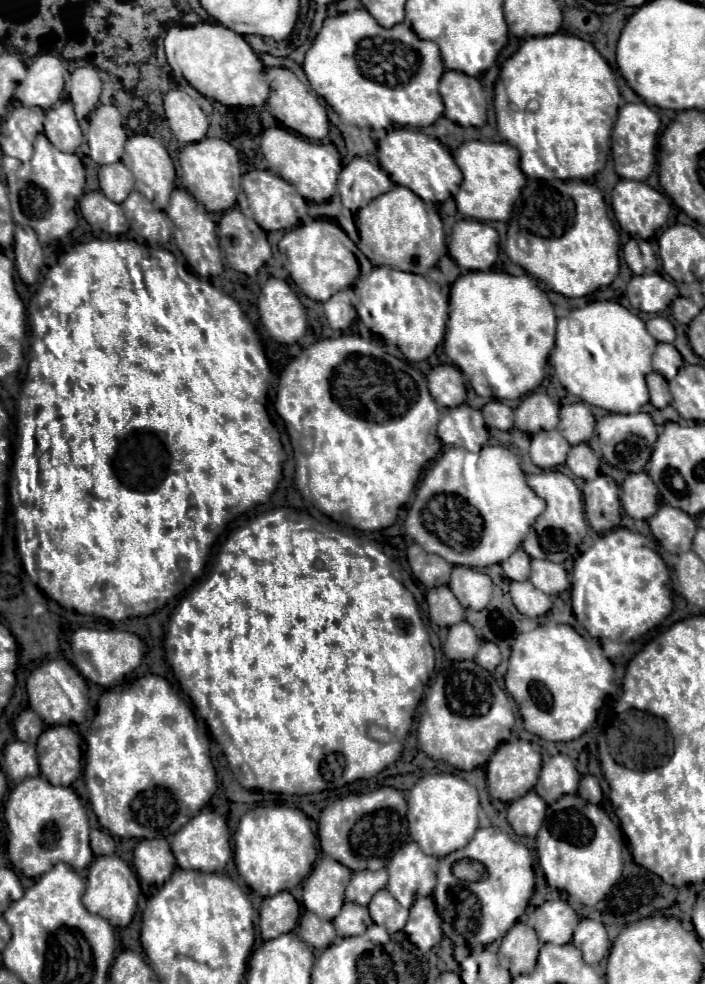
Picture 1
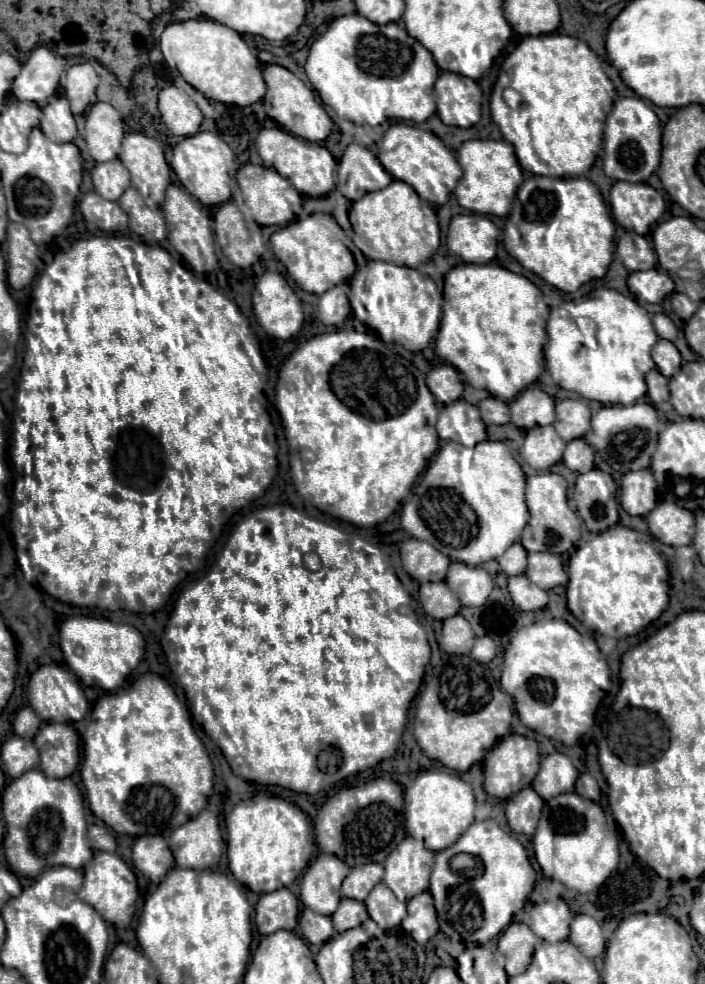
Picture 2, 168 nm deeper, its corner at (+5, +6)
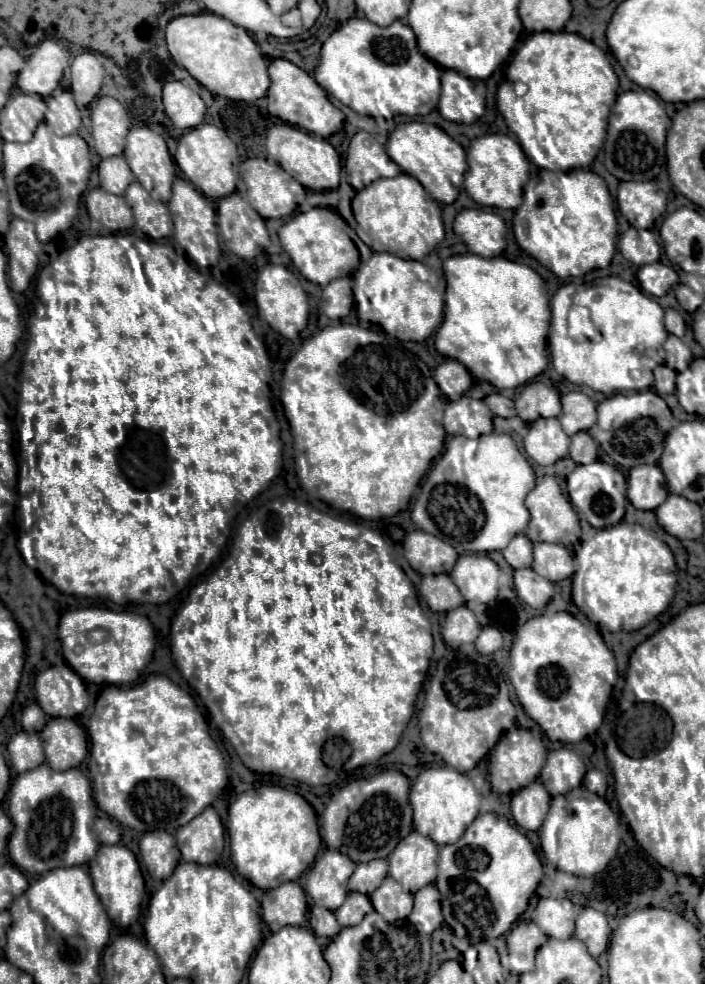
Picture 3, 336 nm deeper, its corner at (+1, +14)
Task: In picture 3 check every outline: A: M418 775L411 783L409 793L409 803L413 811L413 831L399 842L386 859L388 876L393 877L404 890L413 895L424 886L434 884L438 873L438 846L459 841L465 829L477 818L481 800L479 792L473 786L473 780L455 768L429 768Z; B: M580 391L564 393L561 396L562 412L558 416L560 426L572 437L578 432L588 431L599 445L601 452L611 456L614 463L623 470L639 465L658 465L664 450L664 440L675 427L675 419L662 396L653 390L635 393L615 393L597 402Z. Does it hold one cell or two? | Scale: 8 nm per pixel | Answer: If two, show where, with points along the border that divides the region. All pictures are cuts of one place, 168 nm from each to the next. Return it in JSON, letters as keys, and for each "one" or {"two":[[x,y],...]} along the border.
{"A":{"two":[[413,830],[429,837],[438,845]]},"B":{"two":[[597,402],[595,405],[594,423],[587,430]]}}

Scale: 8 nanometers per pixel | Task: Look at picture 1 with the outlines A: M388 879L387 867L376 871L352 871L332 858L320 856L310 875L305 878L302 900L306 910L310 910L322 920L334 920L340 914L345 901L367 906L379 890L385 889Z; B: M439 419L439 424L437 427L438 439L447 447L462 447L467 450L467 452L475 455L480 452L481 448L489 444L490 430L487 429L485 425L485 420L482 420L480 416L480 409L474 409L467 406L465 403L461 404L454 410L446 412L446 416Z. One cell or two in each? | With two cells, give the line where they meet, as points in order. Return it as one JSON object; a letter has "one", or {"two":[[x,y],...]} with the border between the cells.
{"A":{"two":[[353,871],[344,890],[345,900]]},"B":"one"}

